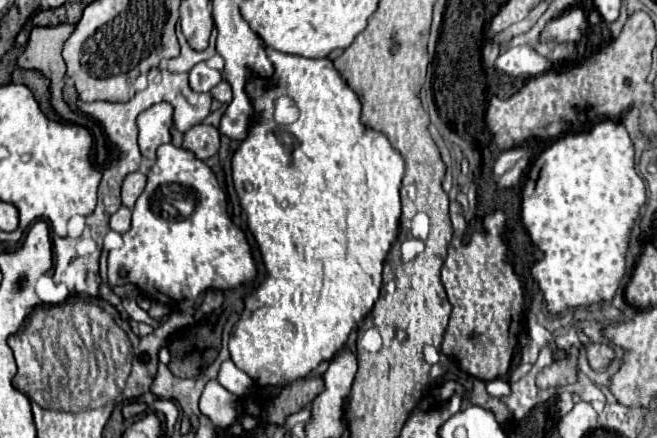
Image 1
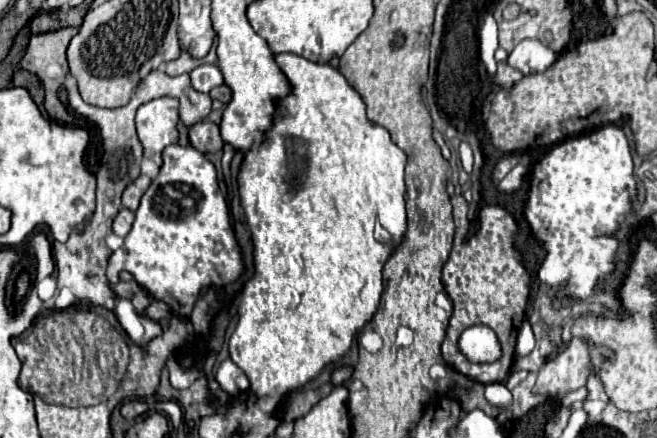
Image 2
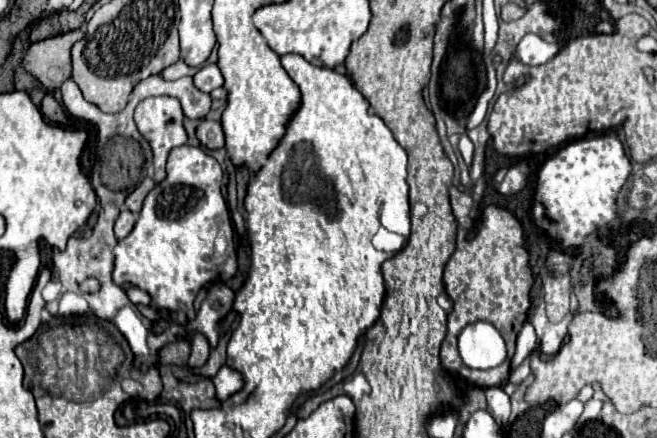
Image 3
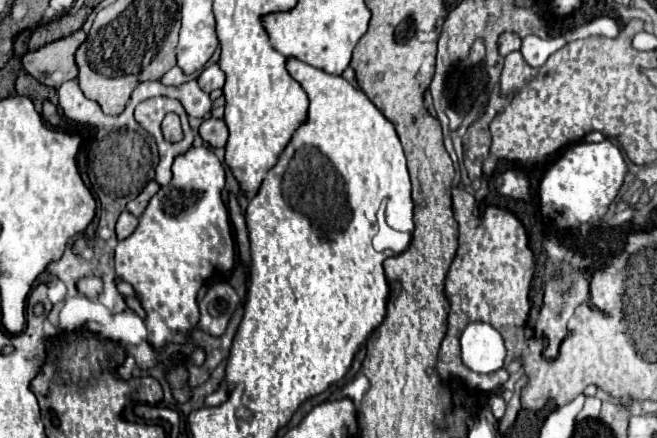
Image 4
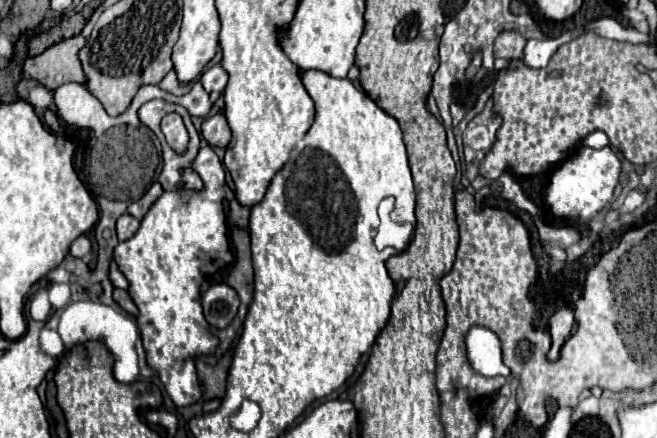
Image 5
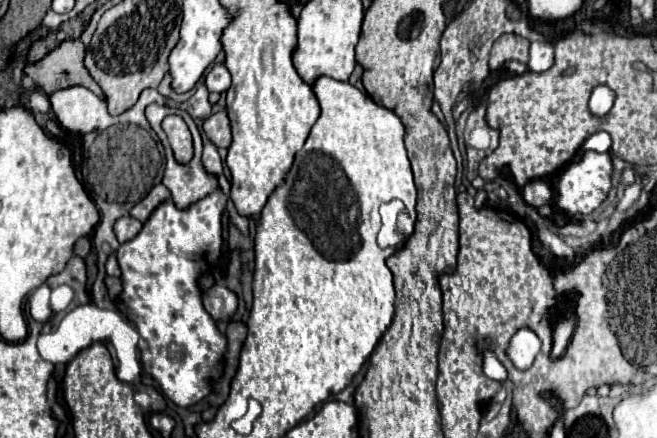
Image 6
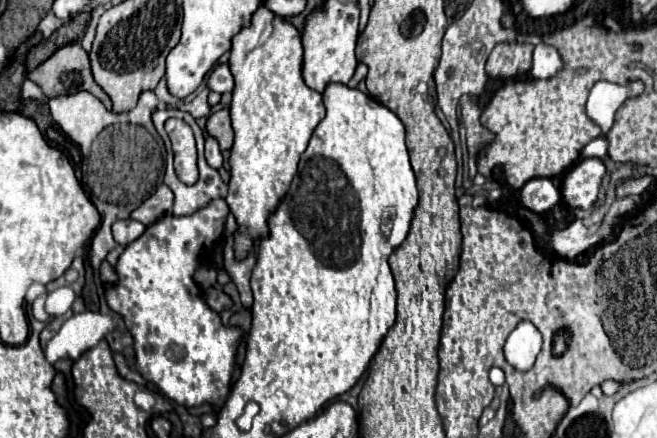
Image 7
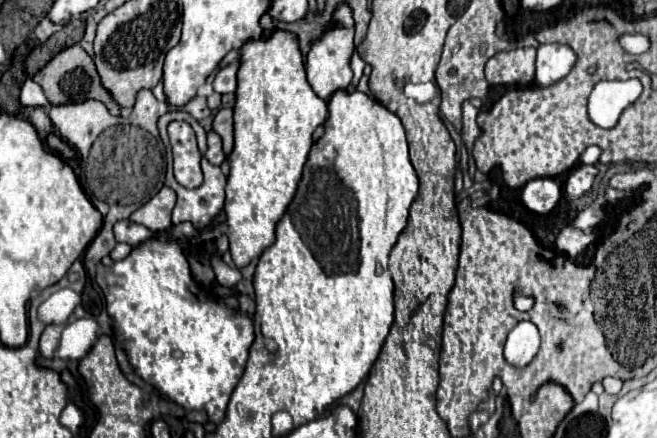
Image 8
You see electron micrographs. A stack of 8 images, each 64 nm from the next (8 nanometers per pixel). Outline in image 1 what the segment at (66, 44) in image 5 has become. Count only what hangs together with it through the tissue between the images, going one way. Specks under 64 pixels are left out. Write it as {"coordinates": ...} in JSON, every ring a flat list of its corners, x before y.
{"coordinates":[[60,24,60,26,54,26,54,28,34,28,30,38,28,38,28,46,26,50,22,52,22,56,18,58,18,66,20,68,30,68,30,70,38,70,48,82,50,82,50,104,52,104,52,110,66,122,72,122,72,124,80,124,80,126,86,126,90,132,98,132,100,126,98,122,94,122,90,116,86,118,86,114,80,114,80,112,72,112,68,108,68,104,62,100,62,86,64,86,64,74,66,74,66,64,62,60,62,46,64,42,68,40,68,36,74,32,74,26,72,24]]}

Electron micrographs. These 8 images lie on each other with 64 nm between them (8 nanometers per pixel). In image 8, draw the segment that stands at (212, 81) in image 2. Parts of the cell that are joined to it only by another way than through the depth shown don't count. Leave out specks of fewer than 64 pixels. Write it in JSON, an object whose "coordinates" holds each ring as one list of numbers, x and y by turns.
{"coordinates":[[238,62,228,64,226,68,222,68,222,70,216,74,216,78,214,78,214,90,216,90,218,94,236,92,236,86,238,86,236,72,238,72]]}

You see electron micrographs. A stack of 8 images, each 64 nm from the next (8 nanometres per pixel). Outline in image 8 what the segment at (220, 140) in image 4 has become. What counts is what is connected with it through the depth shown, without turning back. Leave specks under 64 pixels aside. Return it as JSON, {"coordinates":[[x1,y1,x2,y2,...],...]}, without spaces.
{"coordinates":[[220,108,216,118,214,118,214,130,222,136,226,154,232,154,232,148,234,148,234,120,232,120,232,114,234,114,232,108]]}

